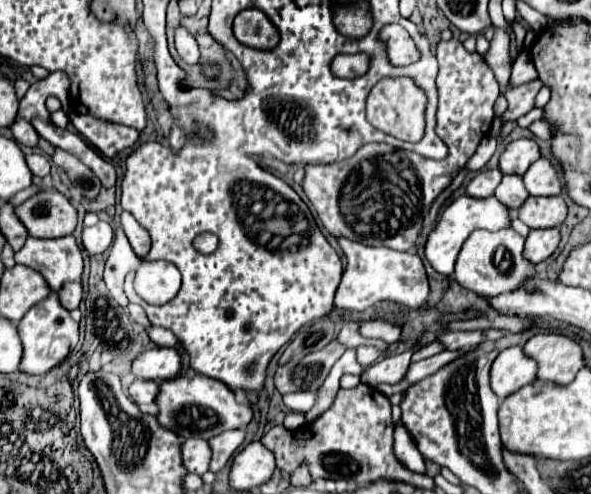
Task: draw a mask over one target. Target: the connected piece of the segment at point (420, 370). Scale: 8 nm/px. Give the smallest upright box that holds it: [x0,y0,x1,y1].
[378,350,466,396]

